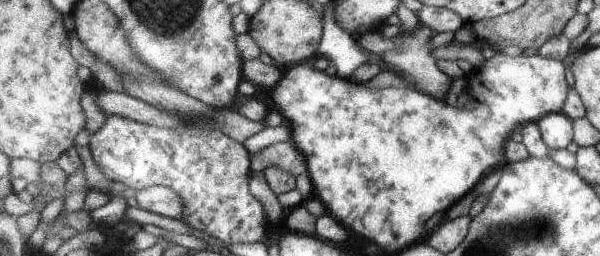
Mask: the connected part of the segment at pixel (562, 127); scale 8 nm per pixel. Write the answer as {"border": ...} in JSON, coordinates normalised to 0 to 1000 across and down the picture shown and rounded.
{"border":[[[910,441],[895,480],[915,578],[942,582],[957,547],[957,465],[943,441]]]}

